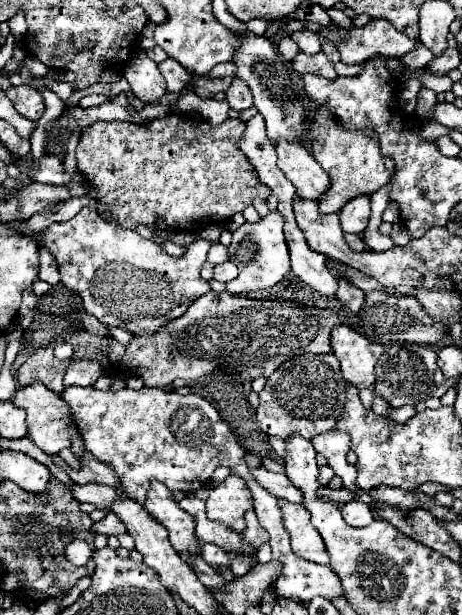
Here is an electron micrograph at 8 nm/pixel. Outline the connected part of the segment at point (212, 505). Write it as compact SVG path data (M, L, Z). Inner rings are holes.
M229 475L221 485L217 485L207 499L207 515L213 521L231 525L235 531L245 529L245 511L253 509L253 497L245 481L237 475Z

